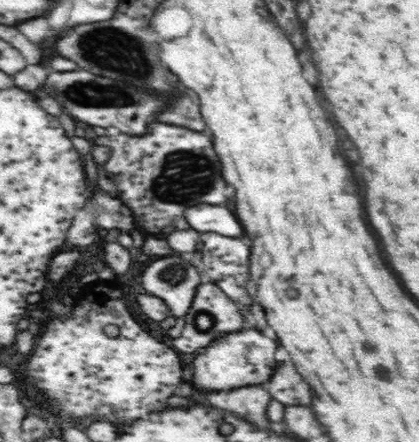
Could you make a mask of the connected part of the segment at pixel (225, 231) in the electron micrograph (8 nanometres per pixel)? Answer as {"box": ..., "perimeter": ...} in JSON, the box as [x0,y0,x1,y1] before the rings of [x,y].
{"box":[186,205,242,237],"perimeter":[[[194,205],[186,209],[186,221],[190,227],[198,233],[220,233],[226,237],[240,237],[242,235],[242,225],[234,217],[234,213],[226,207],[220,205]]]}

